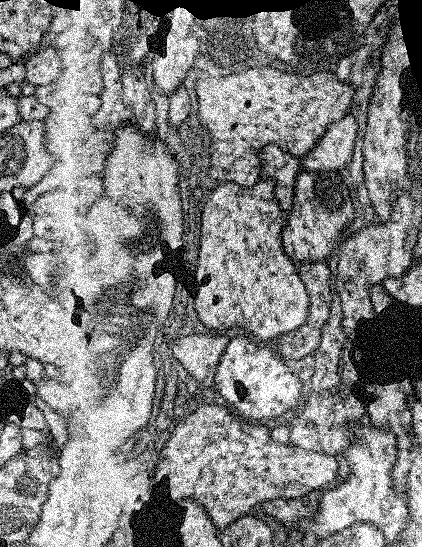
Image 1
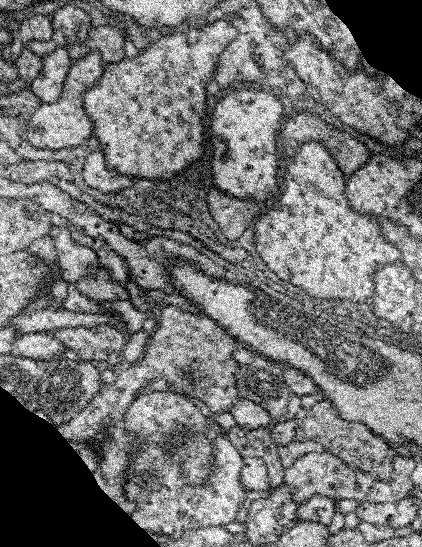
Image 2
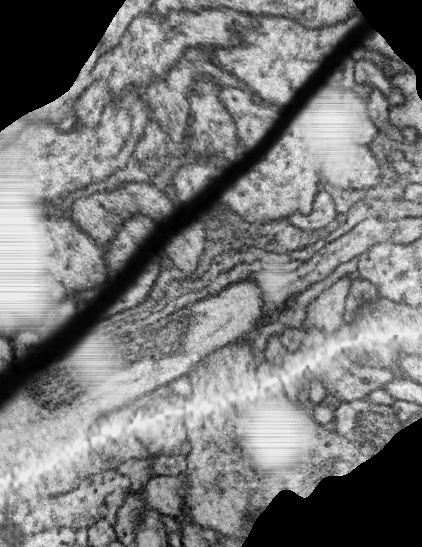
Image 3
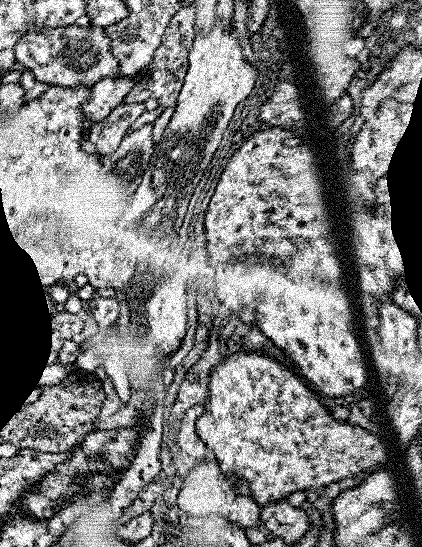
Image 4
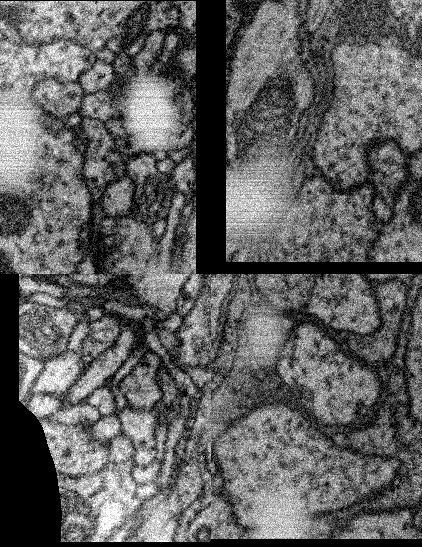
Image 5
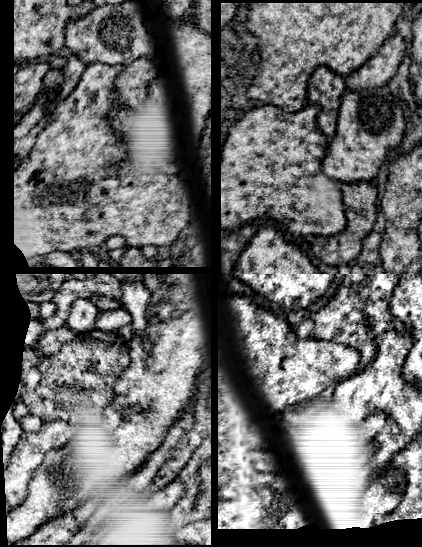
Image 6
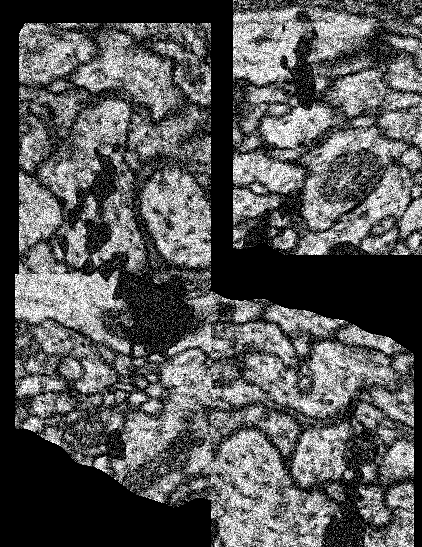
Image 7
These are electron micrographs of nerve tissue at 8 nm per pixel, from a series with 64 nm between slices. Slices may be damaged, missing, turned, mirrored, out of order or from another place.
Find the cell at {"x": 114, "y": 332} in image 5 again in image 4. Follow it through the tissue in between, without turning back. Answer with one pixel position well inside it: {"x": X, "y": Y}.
{"x": 65, "y": 327}

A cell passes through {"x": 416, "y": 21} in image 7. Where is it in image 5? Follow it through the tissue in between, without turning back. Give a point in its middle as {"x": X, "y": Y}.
{"x": 317, "y": 8}

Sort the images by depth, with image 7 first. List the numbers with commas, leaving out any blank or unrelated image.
7, 1, 6, 4, 3, 2, 5

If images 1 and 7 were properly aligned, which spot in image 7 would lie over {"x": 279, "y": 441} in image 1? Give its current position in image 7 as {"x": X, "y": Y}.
{"x": 125, "y": 155}

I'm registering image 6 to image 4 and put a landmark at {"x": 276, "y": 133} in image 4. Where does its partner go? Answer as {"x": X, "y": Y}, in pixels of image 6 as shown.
{"x": 273, "y": 111}

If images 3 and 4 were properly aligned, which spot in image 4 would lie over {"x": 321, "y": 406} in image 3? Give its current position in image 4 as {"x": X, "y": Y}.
{"x": 63, "y": 295}

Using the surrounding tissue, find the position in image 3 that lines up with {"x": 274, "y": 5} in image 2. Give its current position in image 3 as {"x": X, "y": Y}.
{"x": 164, "y": 45}

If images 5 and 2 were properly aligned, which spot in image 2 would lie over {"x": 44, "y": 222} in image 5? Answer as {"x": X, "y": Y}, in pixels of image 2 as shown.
{"x": 173, "y": 444}

